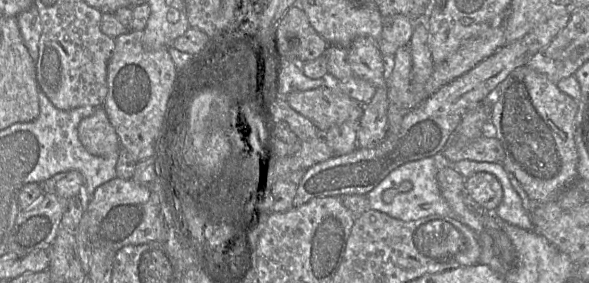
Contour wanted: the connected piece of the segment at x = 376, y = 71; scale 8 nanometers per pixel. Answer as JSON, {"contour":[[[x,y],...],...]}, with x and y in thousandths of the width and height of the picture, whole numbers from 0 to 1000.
{"contour":[[[606,131],[587,180],[603,269],[628,290],[638,311],[657,304],[652,198],[645,187],[637,141]]]}

